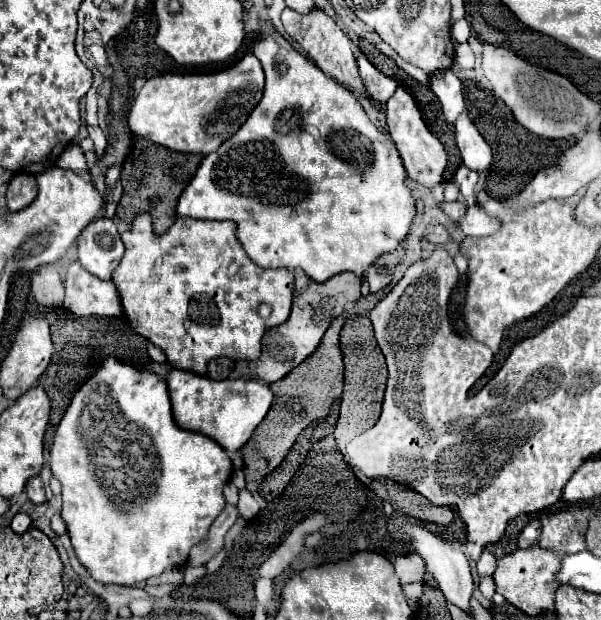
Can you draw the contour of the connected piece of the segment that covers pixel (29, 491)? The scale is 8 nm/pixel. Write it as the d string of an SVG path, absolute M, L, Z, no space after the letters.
M38 475L28 481L28 485L26 485L24 491L26 491L26 495L28 495L28 499L30 499L32 503L44 503L44 501L46 501L46 497L44 497L44 487L42 487L42 479L40 479Z

